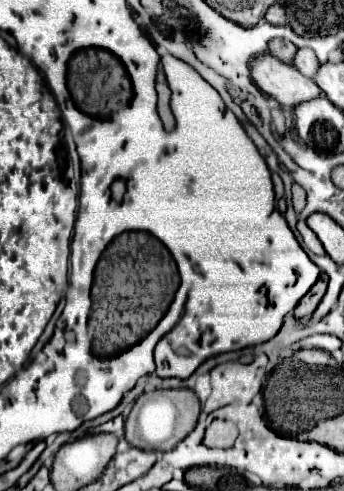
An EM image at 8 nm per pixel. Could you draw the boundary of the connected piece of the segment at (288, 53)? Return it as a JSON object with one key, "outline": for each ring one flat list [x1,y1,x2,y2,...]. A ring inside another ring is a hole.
{"outline":[[270,40,270,44,268,44,268,50,270,50,270,54,274,56,274,58,278,58,278,60,282,60,282,62,286,62,286,64,292,64,294,62,294,52,298,50,292,42,286,42,286,40]]}

